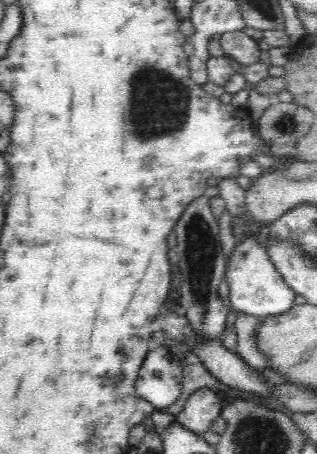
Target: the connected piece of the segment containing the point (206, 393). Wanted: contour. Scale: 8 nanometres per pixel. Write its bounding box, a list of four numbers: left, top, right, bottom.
[175,387,222,435]

